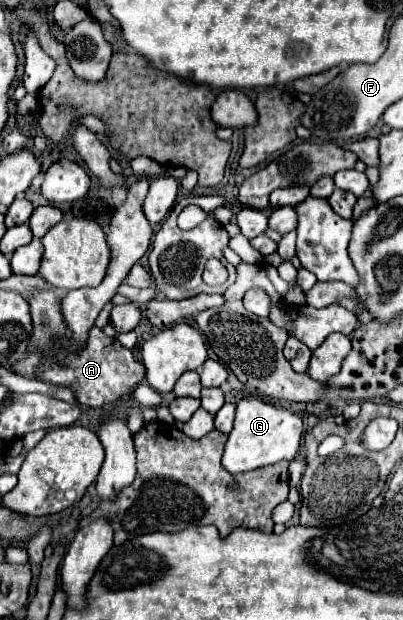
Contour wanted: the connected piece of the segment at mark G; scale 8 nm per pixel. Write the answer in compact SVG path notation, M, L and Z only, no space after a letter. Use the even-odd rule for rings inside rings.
M242 398L236 404L234 430L228 436L226 450L222 456L222 466L230 474L256 470L280 460L292 460L300 448L302 438L302 418L297 413L284 408L276 408L260 398Z

